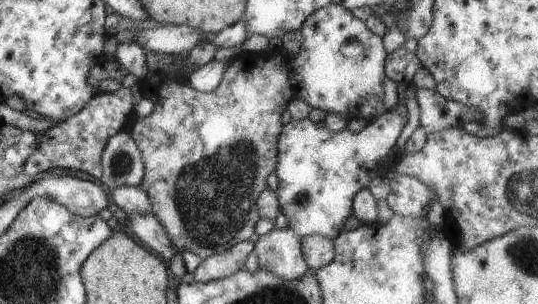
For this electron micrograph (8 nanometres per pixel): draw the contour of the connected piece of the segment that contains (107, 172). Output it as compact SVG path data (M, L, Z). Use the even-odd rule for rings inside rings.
M124 129L107 139L101 152L100 164L99 180L106 190L121 186L137 188L143 179L141 153L130 133Z

